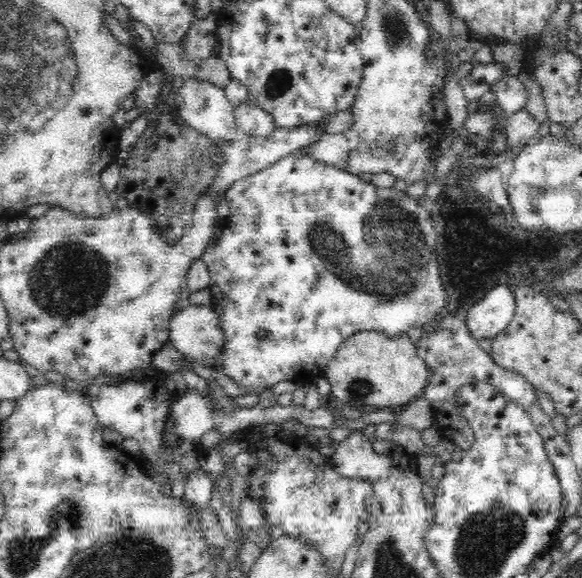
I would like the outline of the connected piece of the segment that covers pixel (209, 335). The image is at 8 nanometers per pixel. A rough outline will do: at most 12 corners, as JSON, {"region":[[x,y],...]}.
{"region":[[211,306],[169,321],[169,345],[214,367],[225,336]]}

